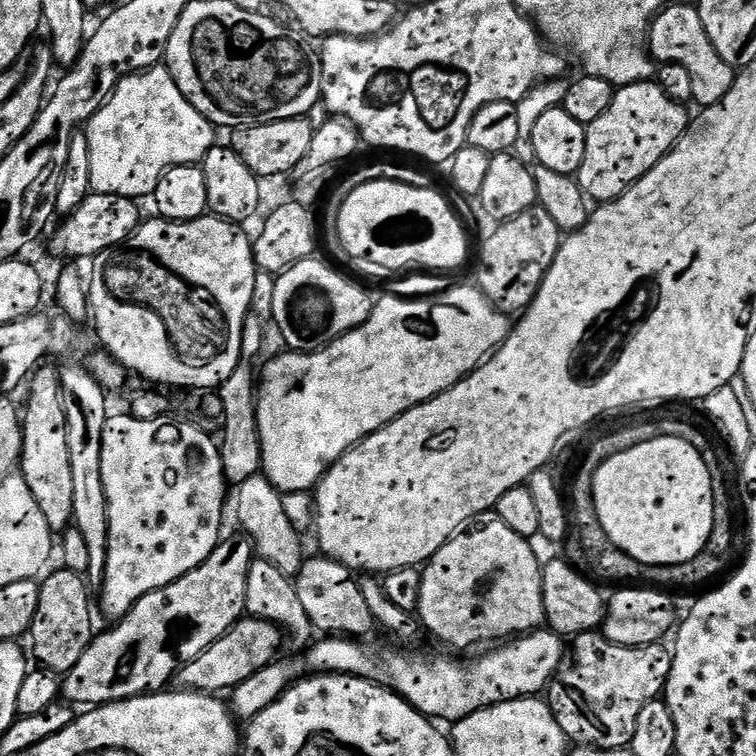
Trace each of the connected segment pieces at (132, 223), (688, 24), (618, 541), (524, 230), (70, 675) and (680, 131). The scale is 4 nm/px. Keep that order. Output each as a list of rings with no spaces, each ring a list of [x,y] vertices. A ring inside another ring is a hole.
[[[92,192],[84,199],[82,206],[74,210],[68,216],[63,217],[60,229],[52,236],[52,252],[56,256],[65,256],[68,262],[80,260],[83,256],[94,258],[106,250],[116,248],[124,244],[142,223],[140,208],[131,196],[115,196],[114,194],[102,194]]]
[[[672,2],[656,15],[648,30],[648,51],[653,61],[677,64],[687,70],[694,82],[692,100],[700,103],[701,109],[720,104],[737,77],[732,67],[722,62],[718,50],[714,50],[714,42],[710,42],[710,34],[706,34],[706,26],[702,26],[700,9],[695,3]]]
[[[654,436],[650,442],[642,442],[630,450],[622,450],[614,453],[610,458],[606,458],[602,462],[602,466],[598,466],[598,470],[592,479],[592,497],[594,498],[594,506],[598,510],[598,518],[600,519],[602,530],[606,530],[610,542],[614,542],[614,546],[618,546],[623,552],[630,554],[630,558],[634,558],[643,564],[666,566],[667,564],[690,562],[698,553],[705,551],[709,547],[710,541],[708,539],[711,538],[712,531],[717,531],[718,528],[716,522],[716,499],[714,498],[714,486],[712,485],[710,470],[706,466],[700,449],[695,448],[690,442],[686,442],[681,436]]]
[[[539,206],[527,208],[522,214],[503,221],[492,232],[492,237],[480,248],[480,265],[476,268],[475,287],[479,288],[501,312],[505,314],[523,313],[532,304],[532,299],[538,294],[545,274],[550,270],[554,258],[562,243],[562,233],[546,210]]]
[[[221,539],[210,558],[206,558],[200,568],[178,578],[170,586],[146,594],[146,598],[139,600],[121,620],[111,625],[109,632],[104,632],[101,636],[100,633],[93,635],[86,654],[82,654],[82,658],[78,658],[78,662],[63,677],[63,699],[73,706],[107,706],[119,700],[129,700],[135,696],[167,689],[177,669],[198,658],[245,615],[248,571],[254,559],[254,549],[250,539],[241,539]]]
[[[652,80],[616,88],[616,97],[610,102],[606,114],[586,128],[586,154],[582,158],[578,183],[587,199],[592,202],[617,200],[627,188],[634,186],[634,182],[641,180],[687,132],[690,123],[688,110],[685,105],[674,102],[661,85]]]

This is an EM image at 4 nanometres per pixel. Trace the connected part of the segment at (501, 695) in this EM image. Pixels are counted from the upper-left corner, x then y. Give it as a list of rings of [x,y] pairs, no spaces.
[[[549,628],[533,629],[521,637],[489,647],[476,654],[481,656],[473,660],[452,654],[431,656],[428,652],[410,652],[414,650],[404,646],[391,648],[388,644],[368,644],[372,642],[347,636],[329,635],[318,640],[307,649],[309,652],[305,656],[296,656],[293,660],[277,658],[237,685],[230,696],[232,715],[237,721],[250,722],[297,680],[303,680],[309,674],[339,674],[372,680],[389,688],[433,721],[455,722],[484,707],[543,693],[566,658],[565,639]]]

